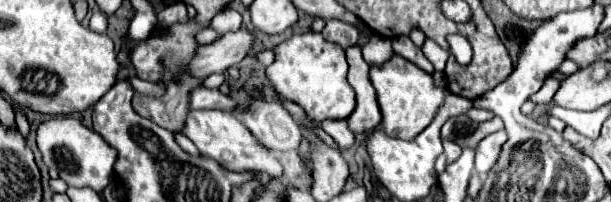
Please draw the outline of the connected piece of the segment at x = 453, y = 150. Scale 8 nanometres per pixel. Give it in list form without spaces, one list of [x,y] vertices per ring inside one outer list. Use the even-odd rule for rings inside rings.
[[[445,140],[445,142],[443,142],[443,152],[441,152],[441,156],[437,158],[437,162],[435,162],[435,170],[437,170],[437,172],[443,172],[445,166],[451,164],[451,162],[455,162],[459,156],[461,156],[461,148],[459,148],[455,142]]]

